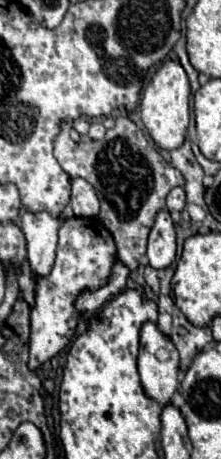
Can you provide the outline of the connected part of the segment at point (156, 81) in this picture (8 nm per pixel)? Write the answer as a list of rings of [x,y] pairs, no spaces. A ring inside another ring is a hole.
[[[165,60],[144,87],[141,96],[141,120],[159,148],[175,150],[183,144],[189,124],[189,78],[177,60]]]

